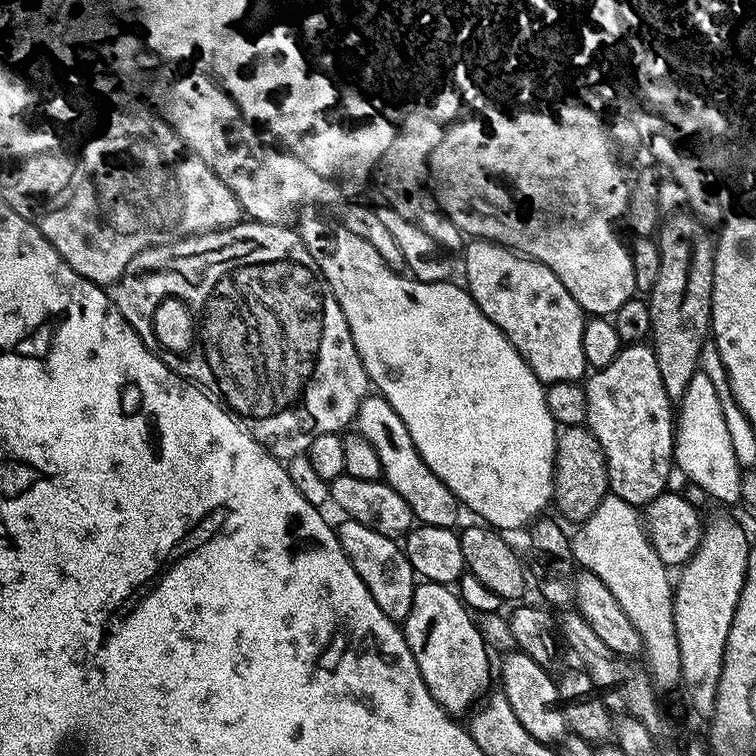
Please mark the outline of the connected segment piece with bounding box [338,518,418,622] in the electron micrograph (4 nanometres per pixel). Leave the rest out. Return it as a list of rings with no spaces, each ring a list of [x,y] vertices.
[[[347,518],[341,521],[338,524],[338,535],[346,558],[350,558],[350,566],[354,566],[354,570],[358,570],[358,578],[366,582],[370,598],[378,602],[378,610],[382,610],[386,618],[402,622],[410,614],[413,592],[418,583],[418,577],[412,571],[403,547],[397,541],[386,538],[386,534],[378,534],[378,530],[370,526],[362,526],[362,522]]]

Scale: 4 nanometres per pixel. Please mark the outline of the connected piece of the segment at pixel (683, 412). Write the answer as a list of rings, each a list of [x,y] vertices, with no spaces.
[[[703,370],[697,371],[683,398],[678,401],[674,422],[673,461],[679,472],[681,470],[687,477],[686,480],[701,486],[709,499],[737,505],[741,496],[743,473],[740,463],[734,457],[720,398],[721,393],[709,376]]]

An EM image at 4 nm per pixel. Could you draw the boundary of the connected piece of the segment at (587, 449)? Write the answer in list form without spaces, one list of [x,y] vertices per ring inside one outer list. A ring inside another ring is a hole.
[[[584,424],[560,428],[556,434],[556,465],[552,479],[554,508],[557,508],[568,520],[582,522],[598,510],[598,506],[609,495],[608,467],[598,446],[598,438]]]

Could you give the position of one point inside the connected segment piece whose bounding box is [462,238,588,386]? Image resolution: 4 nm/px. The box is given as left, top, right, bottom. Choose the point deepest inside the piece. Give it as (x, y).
(526, 300)

